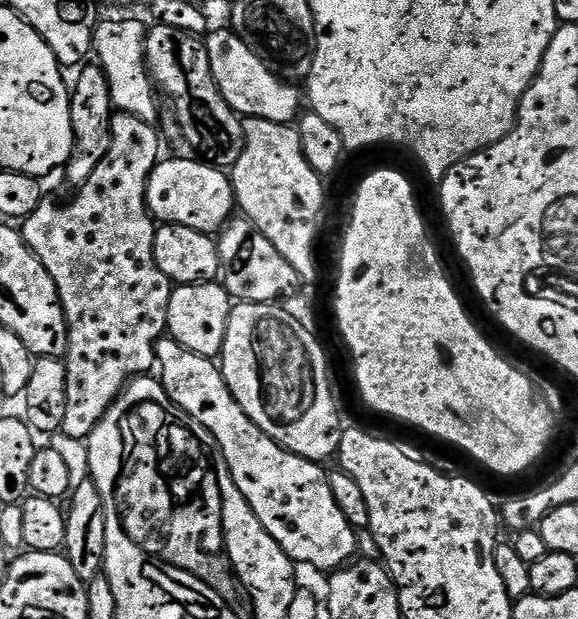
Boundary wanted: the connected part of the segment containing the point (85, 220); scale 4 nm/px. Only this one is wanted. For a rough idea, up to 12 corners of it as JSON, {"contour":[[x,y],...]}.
{"contour":[[111,118],[68,205],[21,225],[65,311],[65,423],[90,437],[152,372],[161,133]]}

